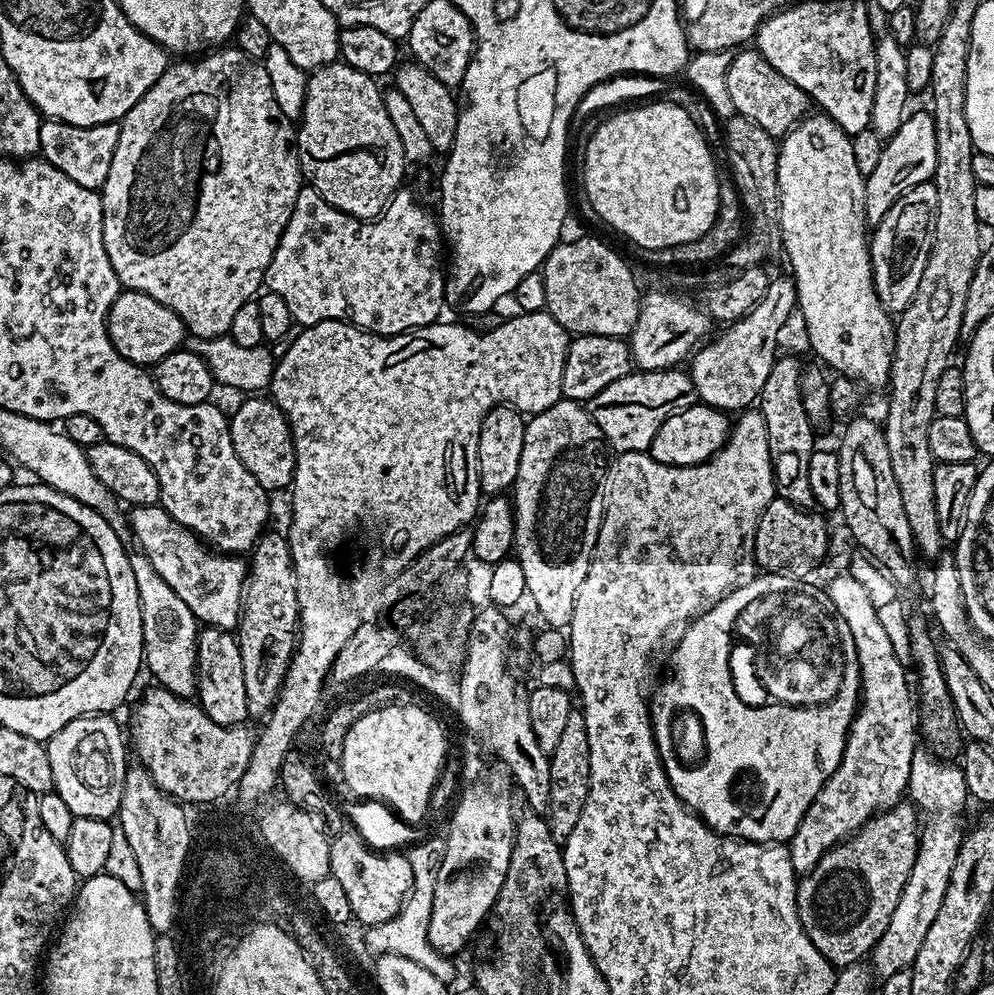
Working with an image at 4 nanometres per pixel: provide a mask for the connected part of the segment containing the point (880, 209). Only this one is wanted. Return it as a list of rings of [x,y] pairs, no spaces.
[[[928,110],[915,112],[905,116],[902,126],[898,126],[894,135],[883,141],[884,149],[881,150],[872,173],[869,171],[864,177],[864,219],[869,225],[880,224],[882,218],[886,218],[890,206],[894,206],[894,202],[898,202],[902,194],[906,194],[914,186],[929,183],[934,174],[938,162],[938,142],[932,114]]]

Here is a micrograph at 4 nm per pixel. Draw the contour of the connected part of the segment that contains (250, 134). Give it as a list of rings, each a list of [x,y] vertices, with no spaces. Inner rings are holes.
[[[224,46],[204,55],[181,59],[184,60],[181,64],[173,63],[160,75],[158,82],[154,82],[154,86],[146,90],[144,97],[127,112],[124,119],[119,121],[118,146],[114,146],[110,174],[106,174],[100,201],[104,211],[102,238],[110,266],[114,266],[114,274],[121,285],[133,292],[146,294],[154,298],[154,302],[162,302],[162,306],[174,310],[174,314],[182,318],[185,329],[195,339],[213,340],[228,335],[234,314],[238,314],[240,307],[261,291],[272,267],[272,255],[276,252],[284,227],[292,217],[294,202],[302,187],[302,173],[300,155],[296,149],[296,128],[293,121],[282,114],[282,109],[278,107],[278,101],[274,98],[274,86],[270,86],[270,74],[266,74],[263,63],[250,58],[235,46]]]

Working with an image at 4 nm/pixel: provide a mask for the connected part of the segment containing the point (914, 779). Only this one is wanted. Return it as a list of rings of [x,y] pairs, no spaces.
[[[918,750],[912,756],[907,795],[918,809],[922,825],[920,846],[914,870],[910,870],[910,878],[902,890],[902,898],[898,898],[898,906],[894,906],[890,926],[886,926],[882,938],[870,953],[871,967],[880,978],[911,968],[914,958],[918,958],[918,950],[922,950],[926,933],[942,906],[942,898],[946,898],[946,886],[950,886],[950,870],[954,870],[962,839],[960,815],[964,812],[964,803],[970,800],[963,770],[955,763],[937,758],[928,750]]]

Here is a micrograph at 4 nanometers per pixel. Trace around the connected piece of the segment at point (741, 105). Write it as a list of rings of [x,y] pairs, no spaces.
[[[740,50],[735,53],[729,72],[726,74],[726,87],[735,108],[735,115],[750,118],[766,134],[783,138],[792,131],[810,112],[810,97],[804,93],[790,78],[782,78],[766,58],[755,50]]]

